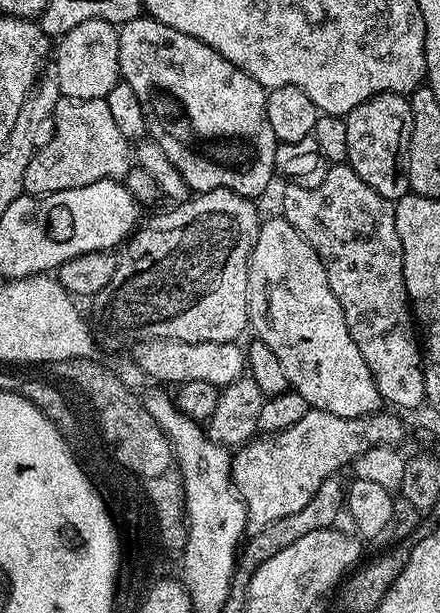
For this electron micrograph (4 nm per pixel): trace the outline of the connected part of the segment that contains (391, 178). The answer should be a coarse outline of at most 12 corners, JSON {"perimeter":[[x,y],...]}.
{"perimeter":[[409,96],[344,118],[350,168],[383,199],[410,195]]}

